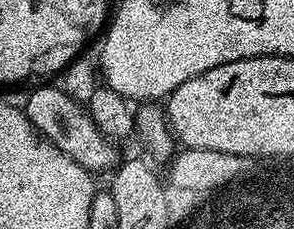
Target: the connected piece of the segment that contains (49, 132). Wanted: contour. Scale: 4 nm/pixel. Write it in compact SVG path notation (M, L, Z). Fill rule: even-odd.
M45 85L33 90L27 103L23 105L24 113L36 132L51 144L58 147L63 154L69 155L76 163L88 169L88 172L97 173L97 170L110 170L118 162L116 146L107 140L100 129L93 123L86 108L73 100L64 88Z

